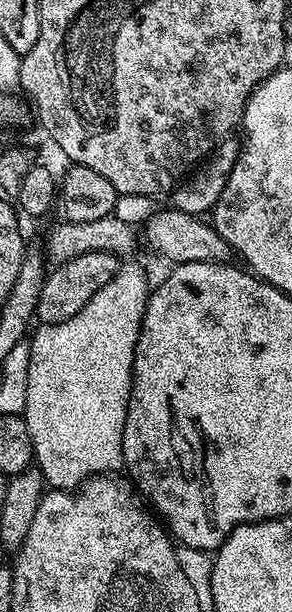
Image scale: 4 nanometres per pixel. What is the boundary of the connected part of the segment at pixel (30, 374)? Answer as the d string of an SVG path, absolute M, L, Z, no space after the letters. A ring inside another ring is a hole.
M119 265L116 276L112 276L72 320L51 326L42 324L37 327L38 331L33 331L29 339L31 359L28 360L24 417L32 436L37 469L41 470L43 483L50 490L73 492L96 474L123 469L122 437L126 409L130 406L130 388L134 385L134 353L151 289L152 282L140 267Z

